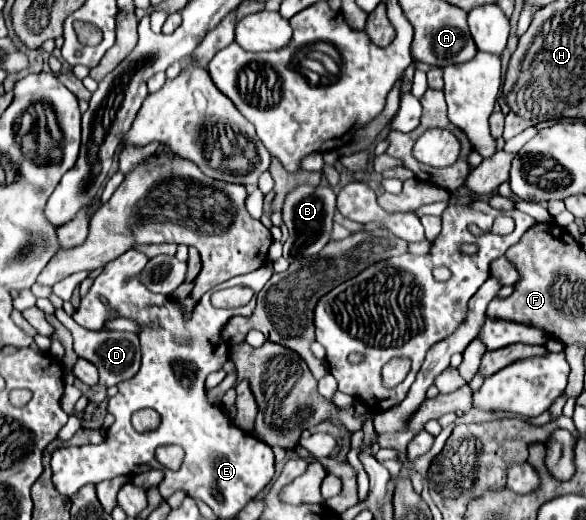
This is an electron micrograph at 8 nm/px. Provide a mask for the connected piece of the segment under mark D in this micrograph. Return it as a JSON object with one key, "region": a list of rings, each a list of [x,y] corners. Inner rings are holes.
{"region":[[[63,308],[57,310],[55,316],[73,334],[73,348],[75,348],[77,356],[91,360],[99,368],[99,384],[115,386],[123,380],[129,380],[131,376],[135,376],[139,372],[139,366],[141,366],[139,338],[133,332],[107,332],[107,330],[93,332],[93,330],[87,330],[83,326],[79,326],[71,316],[67,316]]]}

